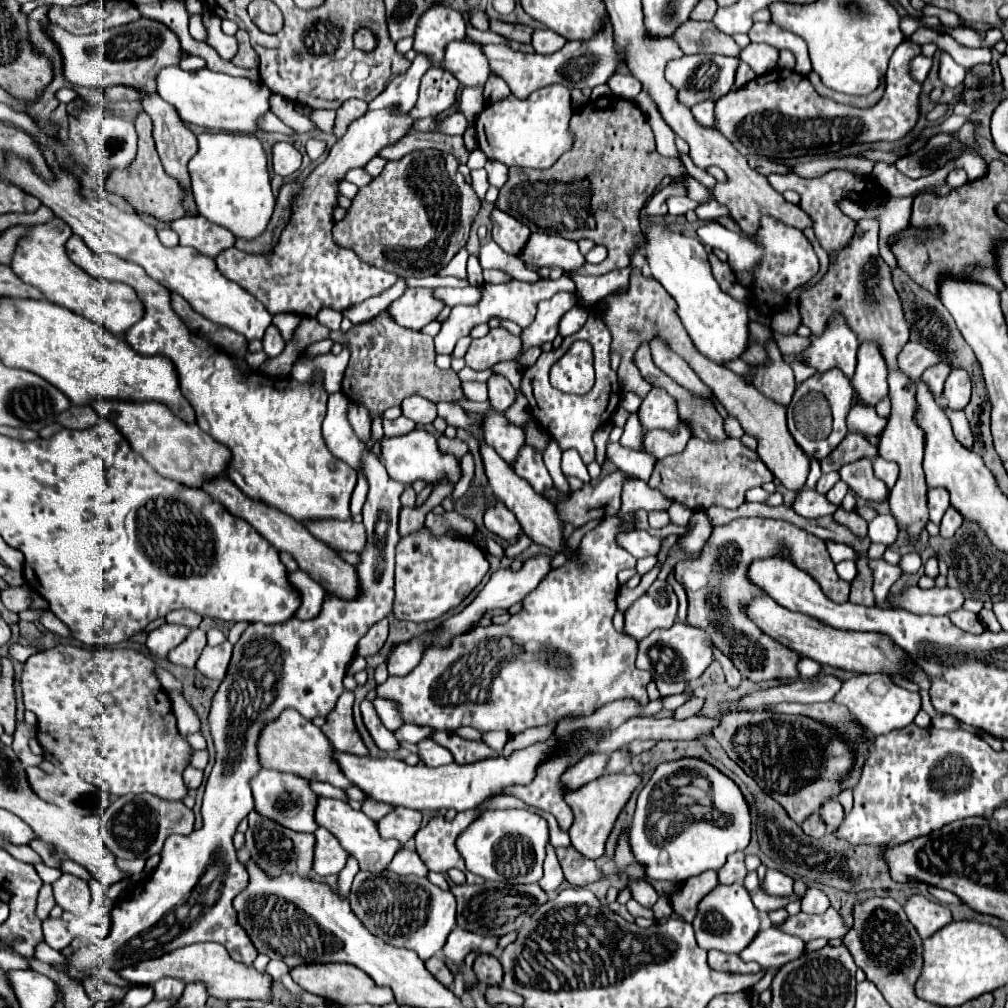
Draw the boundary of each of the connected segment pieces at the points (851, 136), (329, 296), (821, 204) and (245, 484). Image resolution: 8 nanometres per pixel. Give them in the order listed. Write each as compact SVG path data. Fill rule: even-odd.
M904 40L892 54L886 72L886 90L882 100L870 108L852 108L822 98L808 78L794 70L776 68L766 72L740 90L732 90L716 102L716 130L720 130L742 156L758 154L770 160L790 160L806 154L838 152L854 142L900 140L912 130L918 118L920 84L908 74L908 62L920 54L920 46Z
M374 110L366 112L362 118L354 120L348 132L338 138L338 142L330 148L328 158L316 166L316 170L302 182L302 196L296 198L290 224L280 236L278 246L270 256L256 256L242 252L238 248L224 250L216 258L218 270L234 280L238 286L254 294L270 314L292 312L314 318L320 308L332 308L338 312L348 310L372 296L382 294L396 282L396 276L386 270L378 270L366 262L362 262L352 250L334 244L332 240L332 208L336 206L336 184L344 178L346 170L362 168L370 158L378 154L384 146L400 140L414 120L404 114L398 116L390 110Z
M830 170L830 172L826 172L824 176L818 176L818 178L802 178L802 176L796 176L794 173L786 175L770 174L768 176L768 182L780 193L784 193L784 190L794 190L794 192L800 194L800 198L802 198L800 200L800 208L806 210L806 214L810 216L812 230L814 230L820 246L830 256L834 252L850 246L850 240L856 234L856 220L852 220L850 216L846 216L840 210L840 200L846 200L848 198L848 200L866 204L870 200L878 200L878 198L884 196L882 188L870 176L862 176L862 174L856 174L852 170ZM854 188L866 188L866 190L860 194Z
M72 234L72 238L66 242L66 252L76 266L86 270L88 274L100 278L100 280L118 280L130 284L138 296L142 298L146 306L144 318L132 326L126 332L128 344L138 354L160 354L174 362L178 376L180 376L180 388L182 394L188 398L192 408L196 410L198 426L210 434L216 442L224 444L232 452L232 462L226 470L228 478L252 500L260 500L288 516L292 516L298 522L308 520L350 520L350 496L356 486L356 472L346 466L344 462L338 462L326 448L322 440L322 420L326 416L326 398L328 394L322 390L320 384L296 384L292 380L280 380L272 382L270 378L262 374L250 374L242 376L234 368L234 360L218 346L202 340L198 334L192 334L184 322L176 316L176 312L170 306L170 292L154 282L144 270L132 262L126 262L114 254L98 254L90 250L82 238Z

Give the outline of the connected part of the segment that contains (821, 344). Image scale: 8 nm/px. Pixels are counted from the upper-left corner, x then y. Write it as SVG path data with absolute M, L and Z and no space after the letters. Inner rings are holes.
M834 316L824 330L822 336L810 336L812 346L796 356L818 372L826 372L830 368L840 368L848 378L852 378L856 368L856 352L858 340L856 334L846 326L842 316Z

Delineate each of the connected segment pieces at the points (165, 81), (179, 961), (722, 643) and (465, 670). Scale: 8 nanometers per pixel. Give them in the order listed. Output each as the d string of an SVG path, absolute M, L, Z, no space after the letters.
M178 66L160 70L158 74L158 94L170 102L184 122L228 132L258 132L258 120L270 110L272 90L264 82L252 82L248 78L232 78L228 74L216 74L208 68L196 72L184 72Z
M202 942L202 944L190 944L184 948L178 948L170 954L164 954L154 960L144 960L138 962L136 966L128 966L120 970L120 974L136 984L146 984L152 986L154 982L162 978L178 978L186 984L190 982L202 982L208 996L220 998L220 1000L232 1000L232 998L246 998L246 1000L262 1000L262 1002L272 1002L274 996L274 986L276 980L266 974L258 972L254 966L244 966L240 962L234 962L230 954L226 954L222 944L216 942Z
M738 518L730 524L716 526L698 558L680 560L676 564L676 580L688 594L688 624L704 628L718 650L724 652L740 674L752 682L798 678L798 662L802 660L798 652L774 642L774 638L762 634L762 630L746 618L746 602L758 594L766 594L746 582L746 566L750 566L754 558L782 558L778 550L786 550L786 554L790 554L788 560L800 570L806 570L832 602L842 604L848 600L850 584L838 578L826 544L820 538L814 538L814 534L782 520Z
M632 514L624 516L624 518L616 518L616 516L610 516L610 518L604 518L600 522L598 528L594 528L592 532L588 532L582 542L580 542L580 556L574 558L574 560L568 560L564 566L560 568L554 568L550 570L550 574L546 574L546 578L542 578L540 586L536 590L532 590L526 598L524 598L524 608L514 614L506 624L492 624L492 626L478 626L458 638L452 640L450 648L448 650L440 650L440 648L430 648L424 652L420 664L406 676L402 678L396 678L396 676L390 676L384 684L380 684L376 688L376 696L378 698L386 698L386 700L392 700L396 702L398 706L398 712L400 712L400 718L404 720L404 724L416 724L416 726L428 726L428 728L434 728L434 730L446 730L446 732L456 732L458 728L462 726L472 726L476 730L480 730L482 734L484 732L494 732L494 730L500 730L500 732L506 732L506 734L518 734L518 732L524 732L526 728L532 728L532 726L542 726L542 724L548 724L552 720L560 720L562 716L568 716L568 714L574 714L574 716L590 716L592 712L596 712L602 704L606 702L612 702L612 700L618 700L618 698L636 698L638 702L646 704L648 702L648 694L646 694L646 684L652 680L652 674L650 672L642 672L634 666L634 660L636 660L636 640L630 638L630 636L624 636L624 634L618 634L614 630L614 624L612 624L612 616L616 612L616 596L618 596L618 590L620 590L620 584L618 584L618 578L616 574L624 568L634 568L636 566L636 558L630 556L626 550L622 550L618 544L616 544L616 534L618 532L626 532L626 530L632 530L632 528L620 528L620 522L622 520L630 520Z

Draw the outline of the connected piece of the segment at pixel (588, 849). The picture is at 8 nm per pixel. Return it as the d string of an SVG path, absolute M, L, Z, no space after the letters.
M618 772L618 774L604 774L602 778L588 782L586 786L568 792L564 796L566 804L572 808L574 812L574 822L568 830L572 846L584 854L586 858L600 858L604 854L604 842L614 826L614 820L618 816L618 812L622 810L622 806L628 802L630 794L634 792L634 788L640 784L640 776L634 772Z

